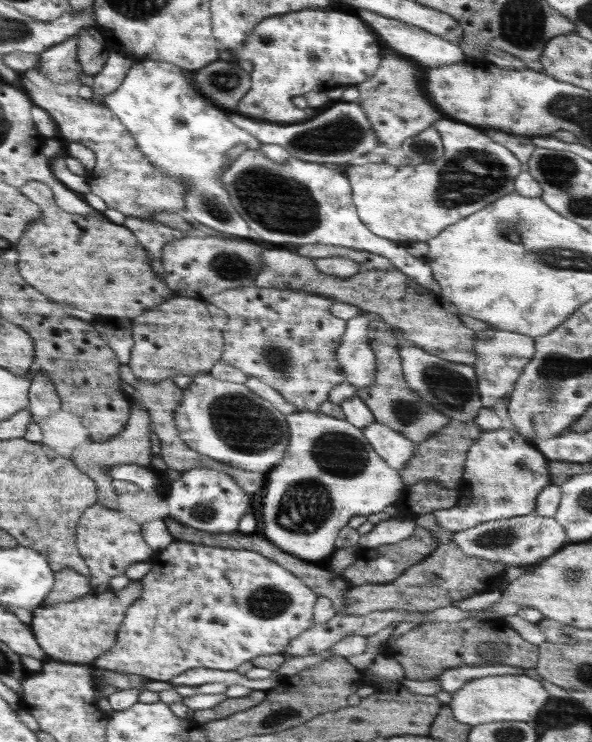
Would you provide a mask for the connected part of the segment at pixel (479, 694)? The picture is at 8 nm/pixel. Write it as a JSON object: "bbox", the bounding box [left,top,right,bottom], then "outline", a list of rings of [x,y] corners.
{"bbox":[446,674,550,726],"outline":[[[525,674],[485,676],[469,680],[456,692],[446,704],[452,710],[456,722],[478,726],[500,720],[524,720],[530,722],[538,716],[539,710],[549,700],[550,696],[541,682]]]}

